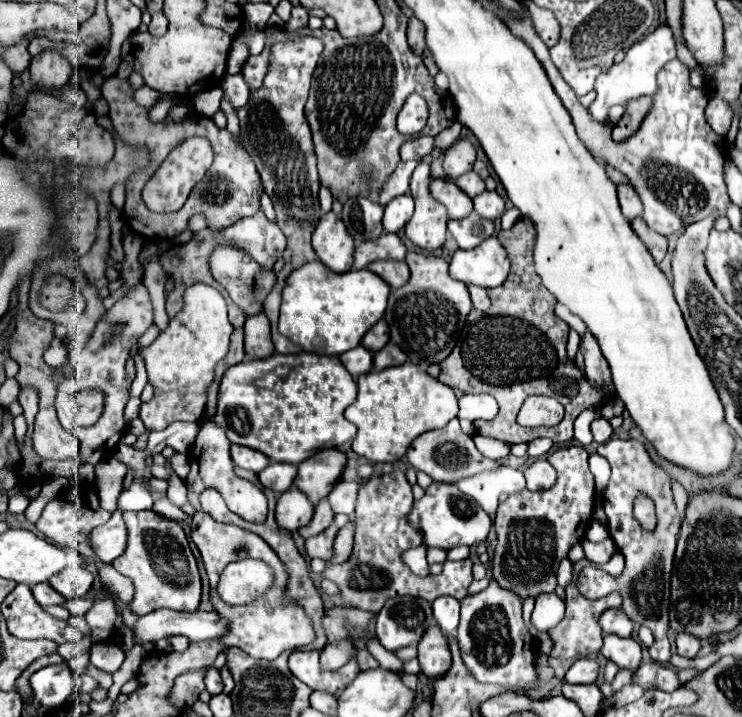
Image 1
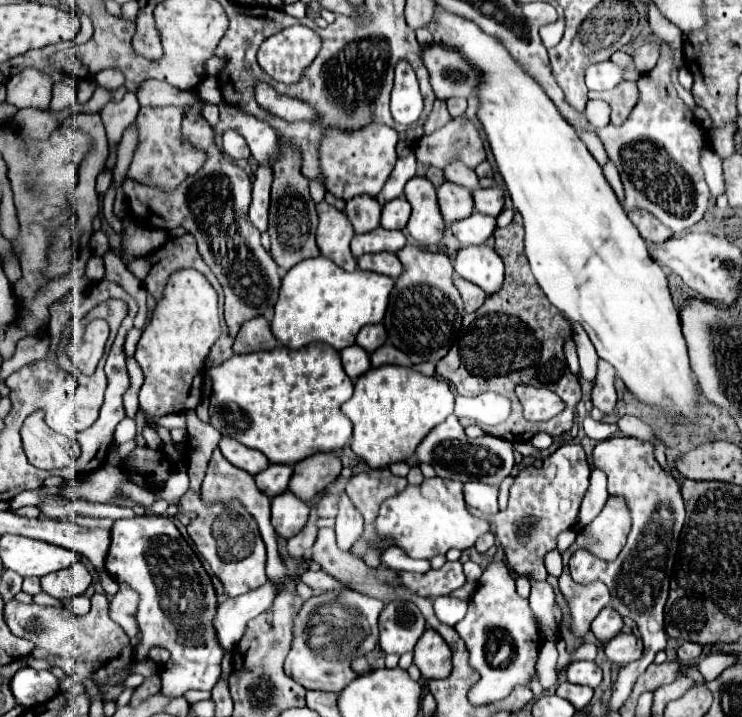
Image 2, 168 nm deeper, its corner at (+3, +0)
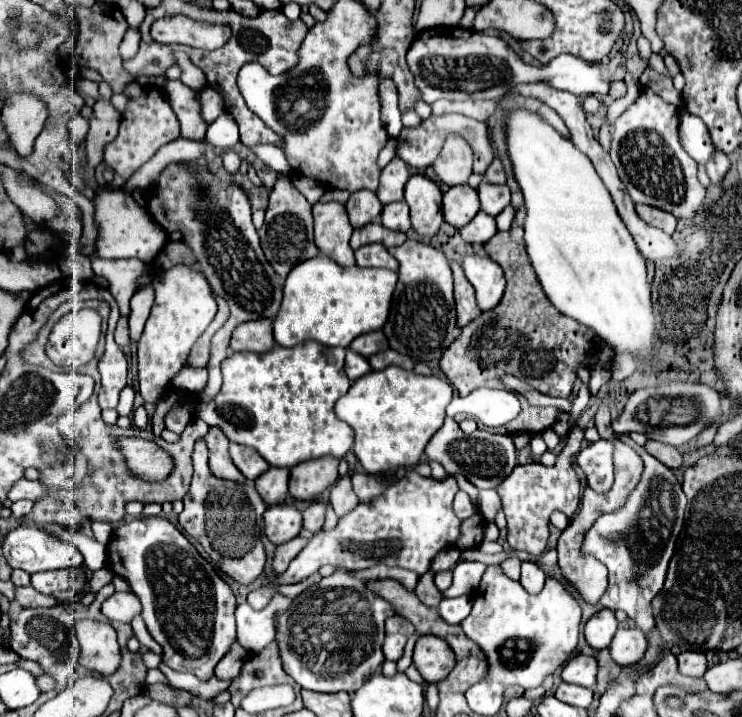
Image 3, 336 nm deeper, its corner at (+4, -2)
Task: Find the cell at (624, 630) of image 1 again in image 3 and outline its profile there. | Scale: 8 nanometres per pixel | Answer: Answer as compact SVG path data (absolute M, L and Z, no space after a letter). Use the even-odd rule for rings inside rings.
M602 609L588 619L586 629L584 629L584 637L592 649L600 651L610 645L616 629L618 629L618 621L616 621L614 613L610 609Z

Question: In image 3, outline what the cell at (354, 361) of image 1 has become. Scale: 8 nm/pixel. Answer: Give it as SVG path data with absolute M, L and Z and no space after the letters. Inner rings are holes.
M348 349L346 351L346 367L344 367L344 371L346 371L348 379L354 383L356 379L360 379L362 375L366 375L370 371L370 363L368 363L366 357L362 357L362 355L354 353L352 349Z

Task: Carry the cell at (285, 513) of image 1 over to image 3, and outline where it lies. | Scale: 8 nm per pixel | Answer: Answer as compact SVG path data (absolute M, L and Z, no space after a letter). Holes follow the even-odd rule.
M276 503L264 513L264 533L274 545L294 539L302 531L302 513L292 503Z

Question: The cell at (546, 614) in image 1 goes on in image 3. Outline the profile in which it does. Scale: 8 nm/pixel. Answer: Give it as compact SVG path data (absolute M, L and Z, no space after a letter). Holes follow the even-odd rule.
M524 561L524 563L522 563L520 583L522 583L522 587L524 587L528 593L540 593L540 591L544 589L546 575L544 575L544 571L542 571L536 563Z

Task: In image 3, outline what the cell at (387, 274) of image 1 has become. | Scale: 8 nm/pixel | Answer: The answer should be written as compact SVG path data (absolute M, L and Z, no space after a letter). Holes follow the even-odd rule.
M380 243L360 247L356 251L356 265L358 267L384 267L390 271L398 271L396 259Z

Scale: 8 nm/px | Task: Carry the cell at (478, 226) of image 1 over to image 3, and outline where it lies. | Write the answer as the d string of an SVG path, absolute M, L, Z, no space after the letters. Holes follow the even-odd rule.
M478 211L478 215L468 225L464 225L460 229L460 235L470 245L474 245L474 243L482 243L484 245L484 243L488 243L496 235L496 231L498 229L496 229L494 217L486 215L484 211Z

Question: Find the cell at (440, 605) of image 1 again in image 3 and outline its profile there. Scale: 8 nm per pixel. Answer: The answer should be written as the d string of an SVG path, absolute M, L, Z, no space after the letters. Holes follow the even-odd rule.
M468 595L454 597L454 599L442 599L442 603L438 605L440 617L450 625L458 625L460 621L464 621L470 609L472 609L472 599Z

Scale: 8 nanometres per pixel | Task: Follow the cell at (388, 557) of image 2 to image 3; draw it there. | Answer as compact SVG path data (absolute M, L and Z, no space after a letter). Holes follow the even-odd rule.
M376 565L364 571L356 571L356 577L336 571L330 577L324 577L320 583L312 585L302 595L298 595L290 609L280 617L278 649L282 665L284 671L302 689L320 693L338 693L338 691L354 693L356 689L362 687L364 679L370 677L382 665L384 621L386 617L394 615L394 609L390 609L390 605L384 599L380 599L372 591L366 591L364 587L364 579L382 579L382 577L390 577L404 583L408 591L414 591L418 583L416 571L408 571L404 567ZM350 605L358 605L358 625L354 611L350 611L354 607Z

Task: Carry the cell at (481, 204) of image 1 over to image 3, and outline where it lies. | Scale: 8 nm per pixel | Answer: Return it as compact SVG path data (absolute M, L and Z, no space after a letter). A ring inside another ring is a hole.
M482 181L478 187L480 209L492 217L496 217L504 207L510 205L510 189L506 185L492 185Z

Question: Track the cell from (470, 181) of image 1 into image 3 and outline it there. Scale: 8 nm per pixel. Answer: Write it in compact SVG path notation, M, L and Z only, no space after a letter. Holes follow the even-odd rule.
M448 135L440 157L434 161L436 175L446 185L462 185L468 183L468 177L472 175L472 149L470 145L460 139L458 135Z

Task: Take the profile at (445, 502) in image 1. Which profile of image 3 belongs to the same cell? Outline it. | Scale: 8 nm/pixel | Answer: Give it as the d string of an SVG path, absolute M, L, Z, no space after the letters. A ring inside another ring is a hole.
M410 469L404 479L388 487L380 497L370 503L360 503L352 513L342 517L332 531L318 531L282 575L248 593L248 605L252 609L264 609L276 595L276 585L298 583L316 573L322 565L340 565L350 571L360 571L386 563L408 567L418 575L424 575L434 557L442 549L456 545L456 539L460 539L462 521L452 509L456 491L458 483L450 475L438 481L432 477L420 477Z

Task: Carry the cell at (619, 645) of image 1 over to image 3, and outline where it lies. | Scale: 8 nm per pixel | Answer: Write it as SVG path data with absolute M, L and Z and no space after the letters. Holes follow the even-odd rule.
M622 627L616 631L612 643L610 643L610 657L618 665L634 665L638 663L646 653L646 637L636 627Z

